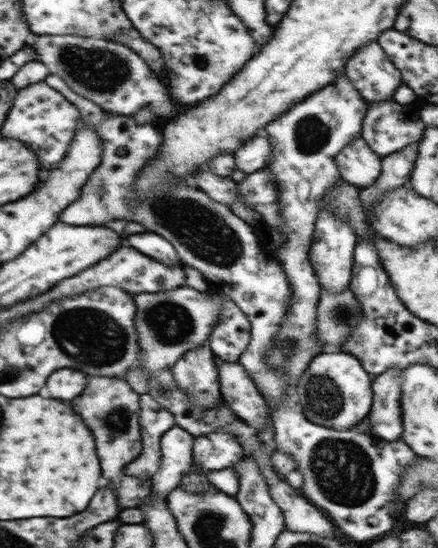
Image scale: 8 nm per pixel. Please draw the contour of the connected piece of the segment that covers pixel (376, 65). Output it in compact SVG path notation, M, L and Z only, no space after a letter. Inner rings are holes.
M370 42L370 44L358 48L354 52L354 56L346 62L344 72L349 81L354 85L354 88L360 92L362 98L367 103L393 100L396 88L402 85L403 82L400 71L392 64L390 57L382 50L378 42Z

